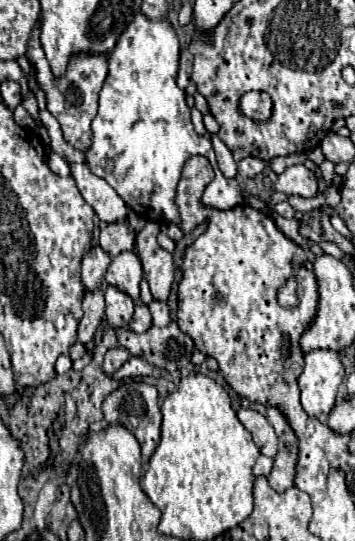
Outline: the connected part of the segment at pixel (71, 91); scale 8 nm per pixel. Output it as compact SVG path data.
M36 26L36 30L32 30L32 38L30 38L26 56L36 66L38 82L40 82L42 90L46 92L46 98L48 98L48 112L60 122L60 128L64 132L66 142L84 152L88 148L88 142L92 142L90 122L98 110L98 92L100 92L104 78L108 74L108 58L106 56L90 56L90 54L72 56L66 74L62 78L56 78L52 74L46 58L44 58L44 50L40 48L38 36L40 36L40 26Z

